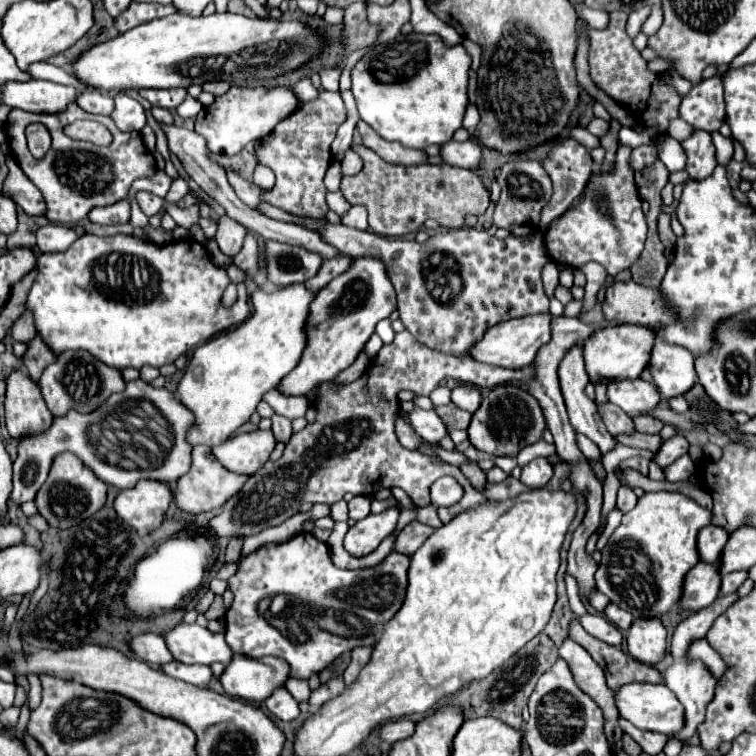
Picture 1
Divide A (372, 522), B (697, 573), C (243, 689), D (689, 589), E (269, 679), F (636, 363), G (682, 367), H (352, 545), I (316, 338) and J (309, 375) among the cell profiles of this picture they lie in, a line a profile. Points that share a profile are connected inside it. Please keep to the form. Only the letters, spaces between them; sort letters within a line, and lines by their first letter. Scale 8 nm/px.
A H
B D
C E
F
G
I J

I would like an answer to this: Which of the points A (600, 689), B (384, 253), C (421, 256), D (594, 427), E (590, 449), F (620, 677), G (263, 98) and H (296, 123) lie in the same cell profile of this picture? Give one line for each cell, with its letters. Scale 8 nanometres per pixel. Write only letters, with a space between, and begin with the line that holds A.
A
B C
D
E
F
G
H

